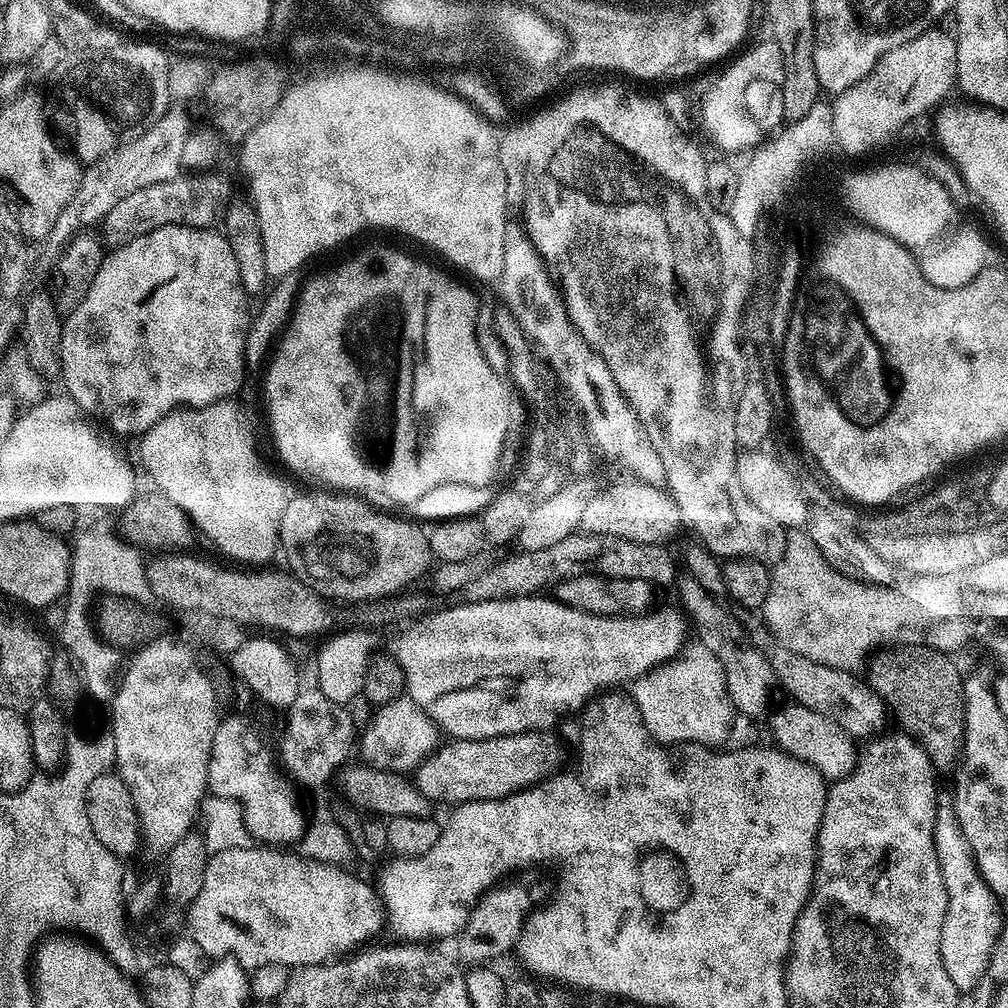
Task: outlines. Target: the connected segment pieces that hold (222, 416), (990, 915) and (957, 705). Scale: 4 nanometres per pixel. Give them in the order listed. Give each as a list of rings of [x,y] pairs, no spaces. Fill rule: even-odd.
[[[219,400],[205,408],[182,408],[161,416],[149,432],[139,437],[140,460],[149,478],[156,483],[155,491],[181,508],[192,528],[199,535],[201,532],[222,555],[241,560],[239,563],[244,566],[264,566],[272,555],[277,555],[280,523],[290,489],[264,465],[247,414],[232,403],[236,402]]]
[[[939,789],[935,796],[934,846],[947,892],[947,912],[943,919],[939,949],[946,974],[957,986],[973,984],[984,973],[989,954],[1004,927],[998,898],[986,886],[976,868],[969,842],[958,824],[954,794]]]
[[[900,642],[895,646],[881,647],[867,661],[866,683],[868,687],[882,699],[887,711],[891,715],[893,712],[905,724],[901,725],[908,729],[921,743],[954,742],[953,745],[956,746],[963,743],[962,672],[956,669],[956,664],[951,659],[954,660],[949,653],[936,648],[927,648],[926,645],[919,642]]]

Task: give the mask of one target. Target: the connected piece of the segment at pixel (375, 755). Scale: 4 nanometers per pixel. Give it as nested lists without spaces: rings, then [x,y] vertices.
[[[410,698],[392,700],[389,704],[381,704],[368,720],[364,733],[359,733],[358,748],[364,751],[368,760],[376,760],[385,772],[409,773],[414,770],[431,752],[438,747],[436,740],[437,725]]]

